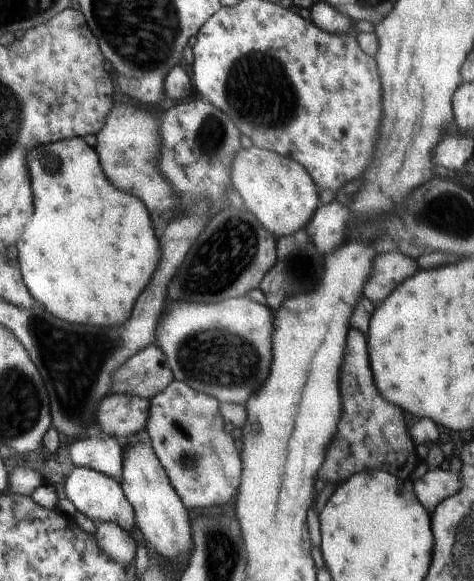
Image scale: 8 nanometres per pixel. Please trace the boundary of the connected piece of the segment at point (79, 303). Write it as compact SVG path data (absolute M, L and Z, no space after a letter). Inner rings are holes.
M71 138L43 145L29 157L29 165L33 165L33 189L37 189L37 217L25 231L23 241L17 244L26 284L37 301L69 323L97 327L125 325L132 319L133 309L148 289L161 259L161 242L147 205L119 191L107 179L100 153L85 139Z

